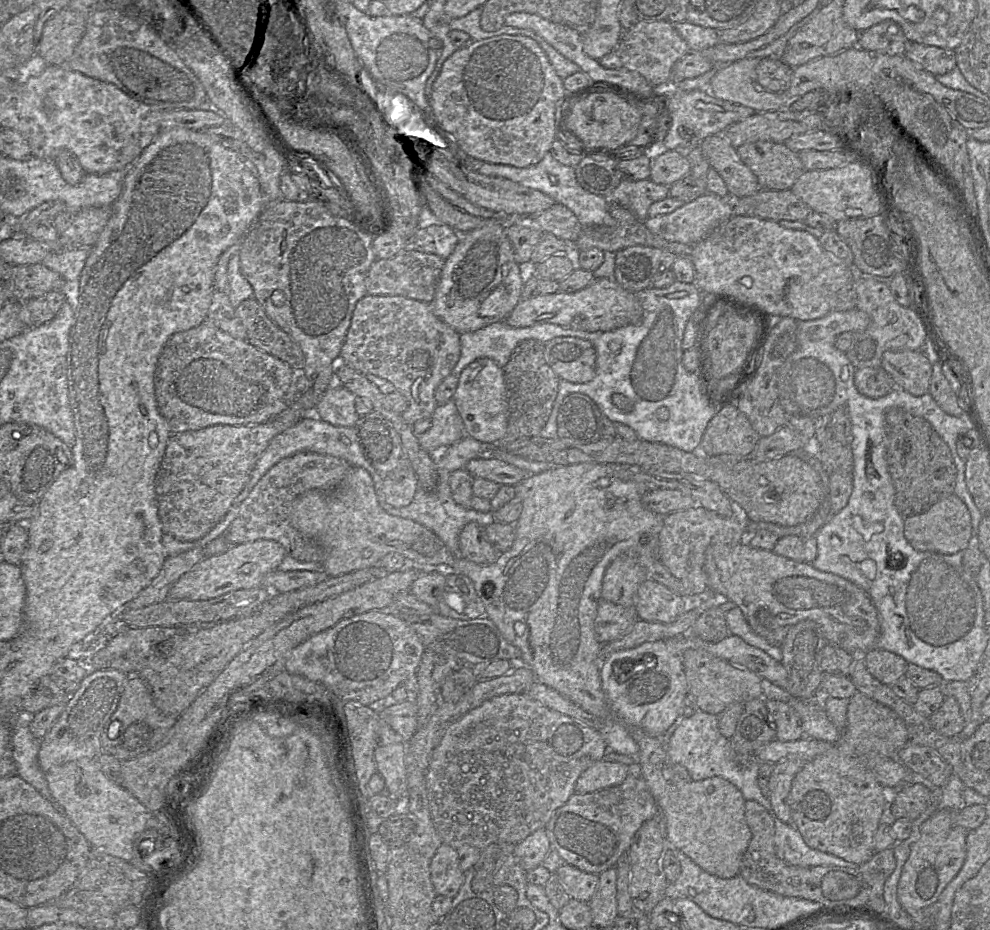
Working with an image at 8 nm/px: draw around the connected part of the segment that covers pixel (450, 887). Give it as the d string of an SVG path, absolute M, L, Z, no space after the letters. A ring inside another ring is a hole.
M442 843L430 860L430 876L436 895L453 898L464 881L459 867L457 851Z

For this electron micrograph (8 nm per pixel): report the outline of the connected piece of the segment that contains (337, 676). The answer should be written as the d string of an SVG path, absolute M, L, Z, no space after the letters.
M372 610L343 619L299 644L289 655L285 670L323 683L347 702L370 705L386 699L408 677L415 674L425 650L416 632L396 612Z

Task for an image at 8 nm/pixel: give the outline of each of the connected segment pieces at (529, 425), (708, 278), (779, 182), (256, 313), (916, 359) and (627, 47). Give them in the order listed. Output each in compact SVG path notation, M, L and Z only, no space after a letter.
M528 339L519 342L502 368L508 402L506 439L539 436L551 414L560 378L544 357L544 343Z
M733 215L709 236L693 246L691 260L695 268L694 284L703 295L725 297L765 311L774 318L791 317L807 321L832 311L832 298L842 288L852 285L855 269L826 252L817 238L805 231L785 229L778 222Z
M758 141L741 145L737 153L756 175L762 189L791 190L805 172L799 154L784 143Z
M252 297L242 301L236 307L236 315L240 318L246 329L246 340L250 344L288 362L295 370L304 370L305 356L300 345L269 318L264 308L255 298Z
M896 350L883 353L881 368L891 377L895 386L914 396L921 396L929 392L932 365L921 350Z
M639 20L633 27L623 31L616 51L622 67L639 73L655 88L671 86L673 65L690 52L687 43L669 20Z

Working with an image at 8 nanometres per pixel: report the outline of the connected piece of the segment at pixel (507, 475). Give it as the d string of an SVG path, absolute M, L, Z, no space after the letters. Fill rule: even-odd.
M474 458L465 466L473 478L484 478L499 485L515 486L530 474L496 458Z

